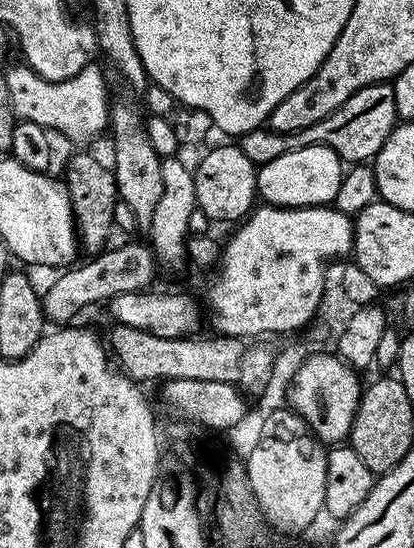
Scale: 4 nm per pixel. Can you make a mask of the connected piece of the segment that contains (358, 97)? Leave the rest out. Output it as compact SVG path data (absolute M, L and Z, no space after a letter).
M375 82L372 86L354 92L354 96L346 100L346 104L342 104L330 116L318 120L318 124L310 124L310 128L302 128L293 134L279 134L271 128L252 130L239 139L238 145L241 152L258 168L270 160L277 159L283 153L306 145L328 145L344 164L371 163L397 125L394 88L388 82Z

